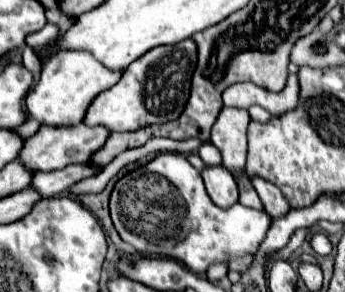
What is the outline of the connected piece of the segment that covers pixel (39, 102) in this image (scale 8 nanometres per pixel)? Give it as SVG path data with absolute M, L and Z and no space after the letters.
M61 51L43 63L39 85L27 95L27 109L41 125L69 127L83 121L89 103L105 89L115 85L121 71L107 71L87 51Z

